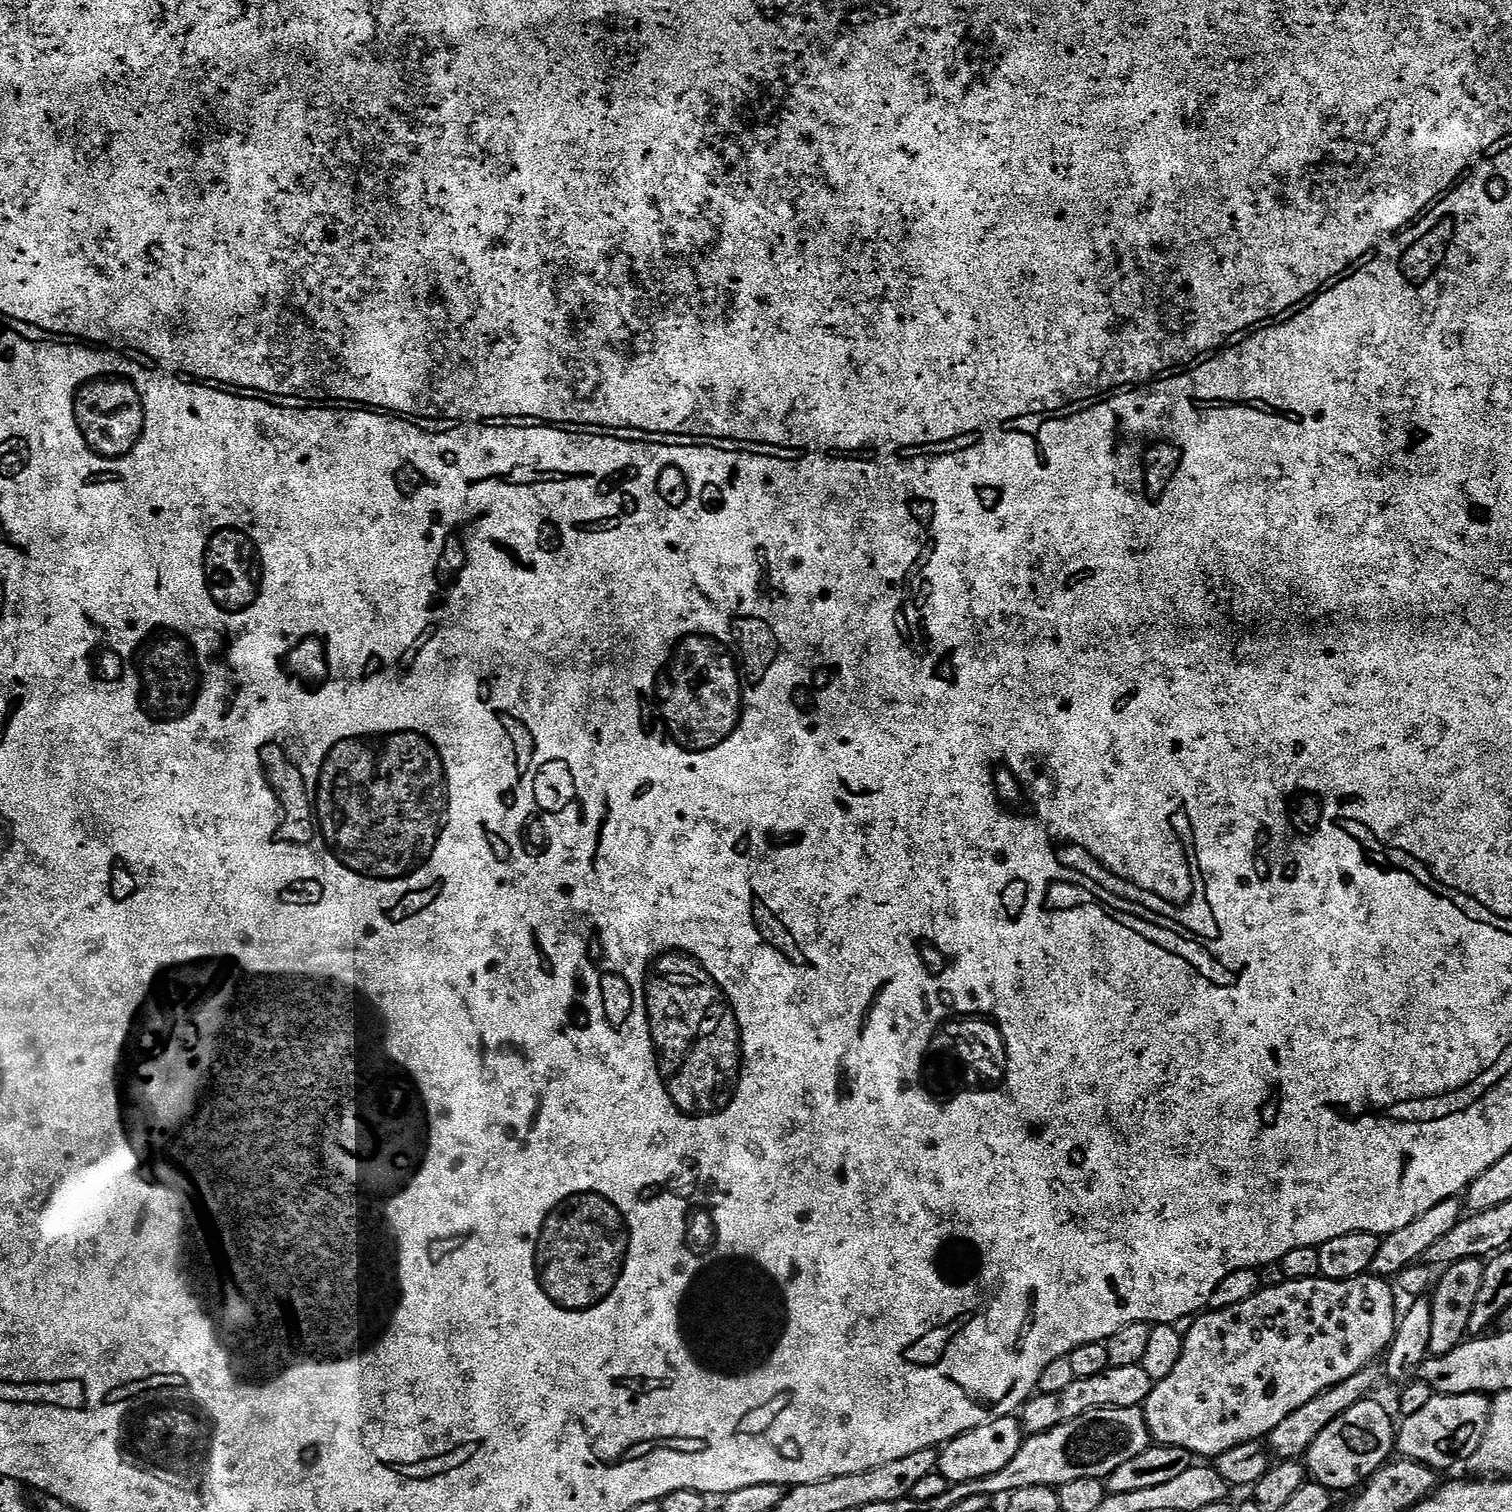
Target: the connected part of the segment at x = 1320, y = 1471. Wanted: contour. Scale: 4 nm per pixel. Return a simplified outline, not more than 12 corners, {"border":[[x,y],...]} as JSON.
{"border":[[1369,1398],[1306,1453],[1311,1479],[1359,1489],[1393,1455],[1397,1429]]}

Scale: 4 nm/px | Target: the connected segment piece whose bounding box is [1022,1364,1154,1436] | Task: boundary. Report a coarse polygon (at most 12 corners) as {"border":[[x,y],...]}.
{"border":[[1138,1364],[1076,1379],[1022,1409],[1031,1435],[1090,1410],[1139,1408],[1153,1383]]}

